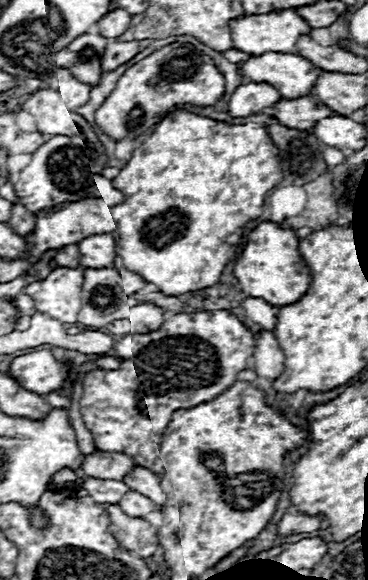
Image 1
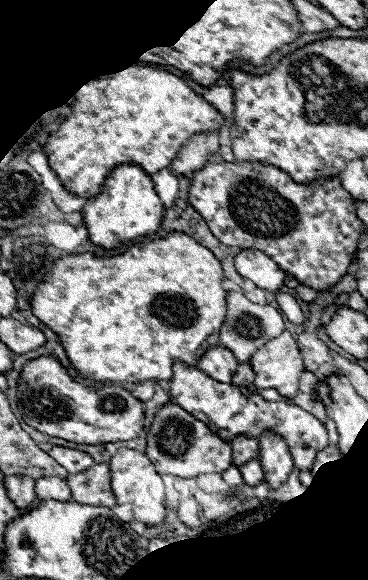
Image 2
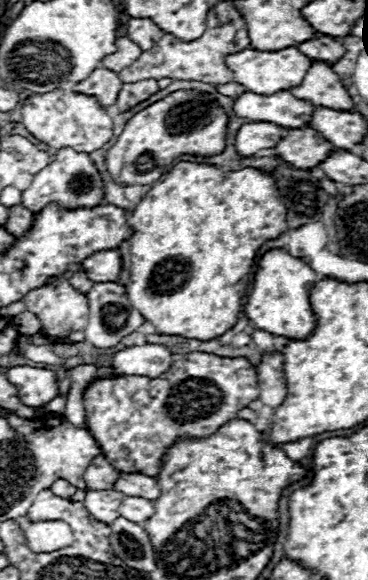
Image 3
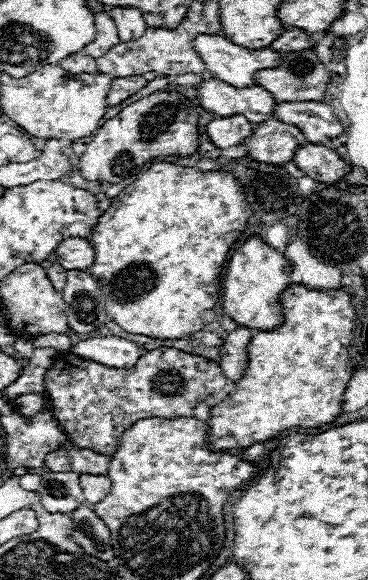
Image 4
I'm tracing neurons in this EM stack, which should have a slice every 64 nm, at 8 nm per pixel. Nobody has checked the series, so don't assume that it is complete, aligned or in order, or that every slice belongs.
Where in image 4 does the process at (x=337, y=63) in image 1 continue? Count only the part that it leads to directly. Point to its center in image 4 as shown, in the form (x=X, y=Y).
(x=303, y=78)

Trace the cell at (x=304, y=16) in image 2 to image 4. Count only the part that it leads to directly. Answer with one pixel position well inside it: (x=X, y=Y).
(x=229, y=578)

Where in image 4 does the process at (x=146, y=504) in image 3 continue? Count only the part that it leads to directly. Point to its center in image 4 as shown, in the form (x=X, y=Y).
(x=95, y=488)

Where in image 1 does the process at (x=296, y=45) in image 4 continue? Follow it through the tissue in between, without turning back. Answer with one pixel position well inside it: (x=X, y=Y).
(x=324, y=14)

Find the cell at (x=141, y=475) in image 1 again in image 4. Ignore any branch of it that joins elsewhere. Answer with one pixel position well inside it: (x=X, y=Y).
(x=83, y=462)

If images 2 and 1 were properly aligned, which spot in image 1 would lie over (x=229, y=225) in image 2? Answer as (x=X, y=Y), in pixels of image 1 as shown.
(x=185, y=329)

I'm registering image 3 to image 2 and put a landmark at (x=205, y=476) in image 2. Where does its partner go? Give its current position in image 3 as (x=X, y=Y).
(x=33, y=180)

